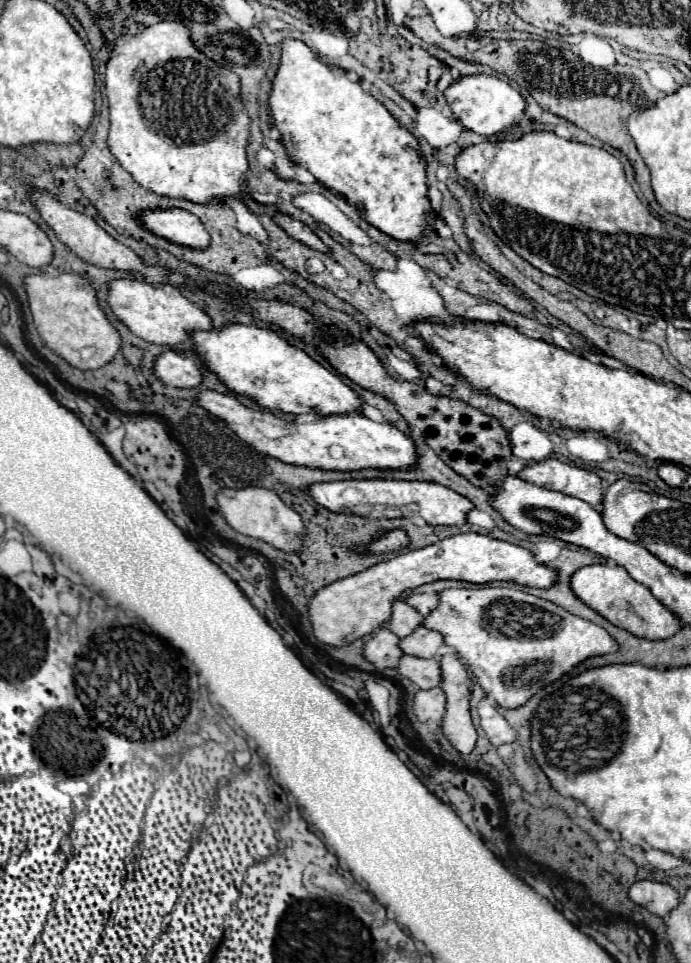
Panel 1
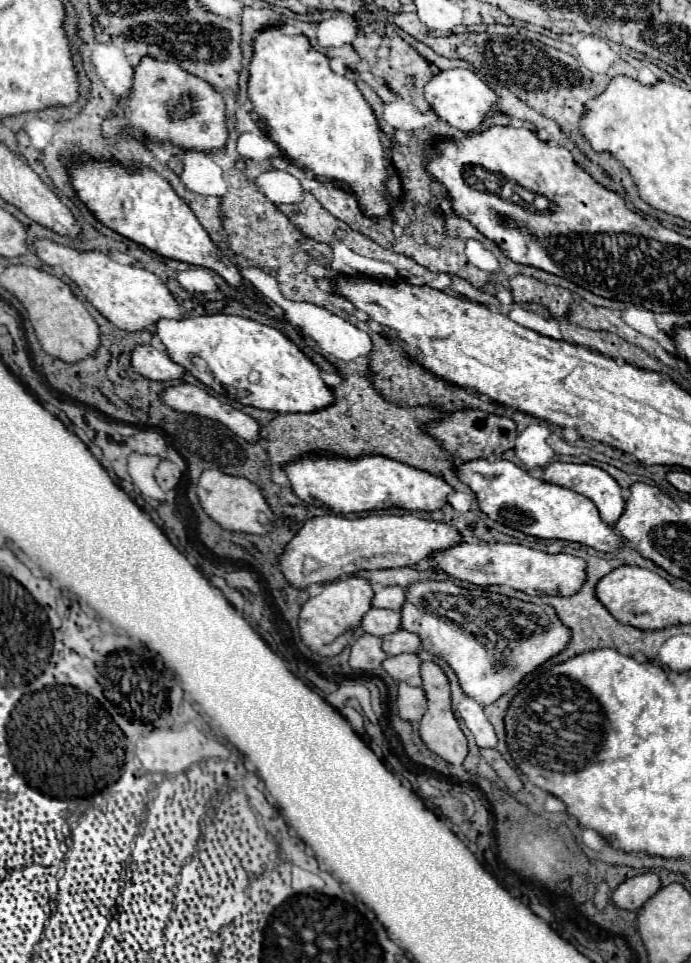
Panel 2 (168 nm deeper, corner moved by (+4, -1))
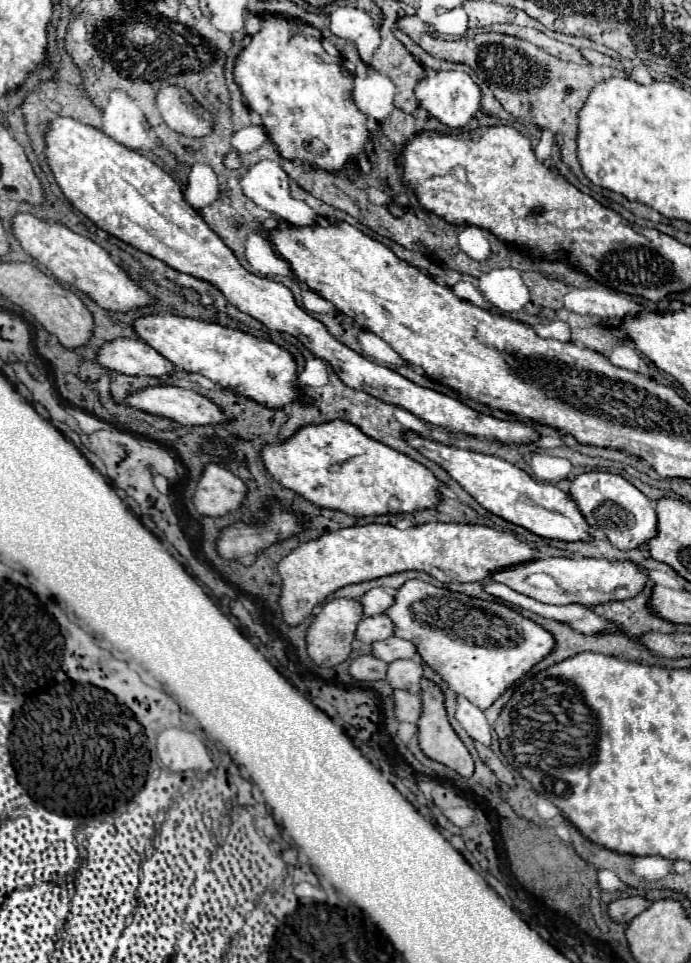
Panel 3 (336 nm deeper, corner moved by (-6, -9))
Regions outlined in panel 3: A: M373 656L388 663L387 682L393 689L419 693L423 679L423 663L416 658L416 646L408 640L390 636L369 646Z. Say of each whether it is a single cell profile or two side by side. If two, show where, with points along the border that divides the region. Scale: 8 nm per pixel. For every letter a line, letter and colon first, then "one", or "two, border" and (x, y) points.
A: two, border (415, 658), (394, 659), (388, 663)

